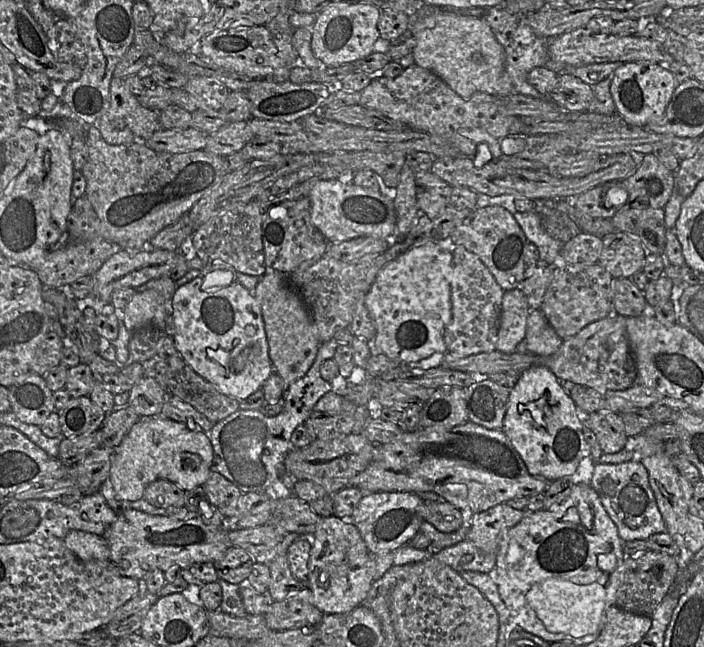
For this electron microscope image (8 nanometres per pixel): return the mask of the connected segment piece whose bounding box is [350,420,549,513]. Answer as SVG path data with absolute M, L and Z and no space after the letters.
M467 420L465 423L454 426L452 428L425 428L425 429L415 429L414 431L407 431L401 434L396 439L382 444L377 445L375 449L375 457L369 463L369 465L359 474L357 474L352 480L351 485L359 488L363 493L372 493L378 491L384 492L435 492L445 499L445 501L453 504L455 507L463 510L470 509L473 513L479 513L485 511L497 504L506 503L508 500L514 497L520 496L531 496L533 494L544 493L549 484L548 481L532 476L523 460L521 459L518 452L514 449L509 439L505 435L502 429L488 429L486 427L480 426Z

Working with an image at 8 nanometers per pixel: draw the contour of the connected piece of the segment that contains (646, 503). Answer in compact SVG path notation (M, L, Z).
M640 461L616 464L597 462L590 485L598 494L624 542L647 540L653 534L666 531L664 520L649 485L648 471Z

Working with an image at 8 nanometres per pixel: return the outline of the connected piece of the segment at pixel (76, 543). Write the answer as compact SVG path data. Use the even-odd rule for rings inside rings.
M79 530L70 531L63 539L66 547L84 561L108 561L110 551L102 536Z

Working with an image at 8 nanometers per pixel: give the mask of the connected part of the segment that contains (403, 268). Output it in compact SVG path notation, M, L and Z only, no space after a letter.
M428 242L408 250L378 272L364 303L376 328L372 346L389 359L399 364L416 363L435 353L447 352L444 334L452 319L452 255L453 252L441 249L437 243Z

